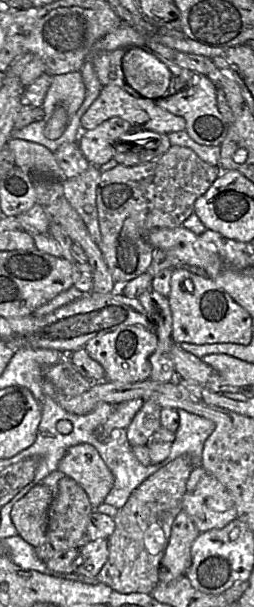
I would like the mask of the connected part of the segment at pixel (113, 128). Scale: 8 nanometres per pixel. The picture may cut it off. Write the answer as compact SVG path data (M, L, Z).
M112 117L94 129L81 132L80 150L91 165L99 167L113 158L115 141L132 129L126 120Z

